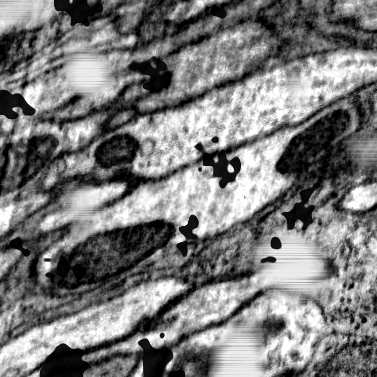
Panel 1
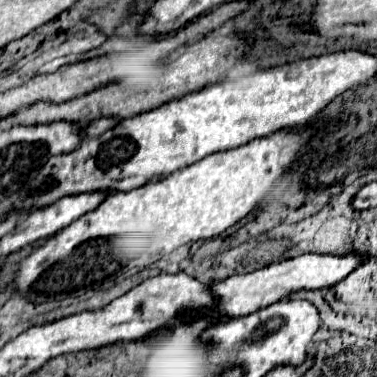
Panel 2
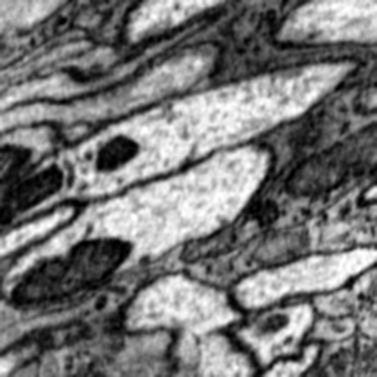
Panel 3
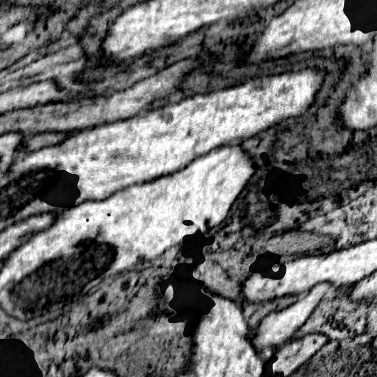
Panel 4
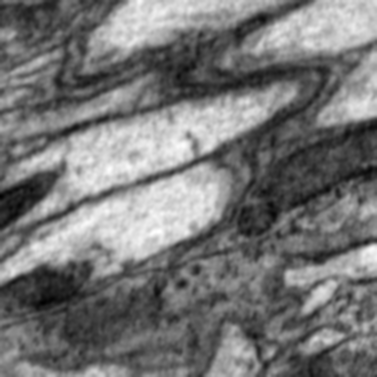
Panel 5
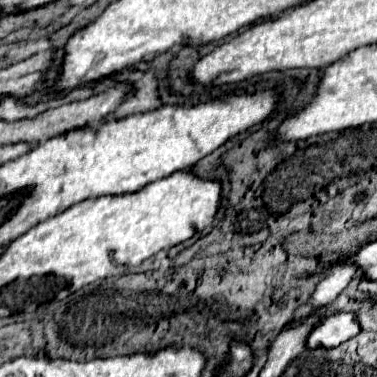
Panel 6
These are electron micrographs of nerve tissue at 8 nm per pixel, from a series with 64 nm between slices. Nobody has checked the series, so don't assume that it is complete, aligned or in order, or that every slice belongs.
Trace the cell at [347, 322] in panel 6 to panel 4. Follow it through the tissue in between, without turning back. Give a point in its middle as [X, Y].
[291, 356]

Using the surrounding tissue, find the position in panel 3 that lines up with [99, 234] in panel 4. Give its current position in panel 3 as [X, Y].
[92, 238]

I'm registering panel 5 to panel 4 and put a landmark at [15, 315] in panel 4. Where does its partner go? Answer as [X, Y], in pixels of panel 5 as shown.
[11, 309]

